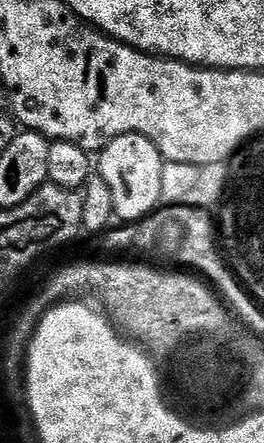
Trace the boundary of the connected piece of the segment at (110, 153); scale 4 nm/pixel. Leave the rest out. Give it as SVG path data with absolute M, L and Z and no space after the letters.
M122 134L114 138L98 156L98 174L110 186L114 197L115 219L120 222L135 222L151 216L161 207L163 154L142 134Z

